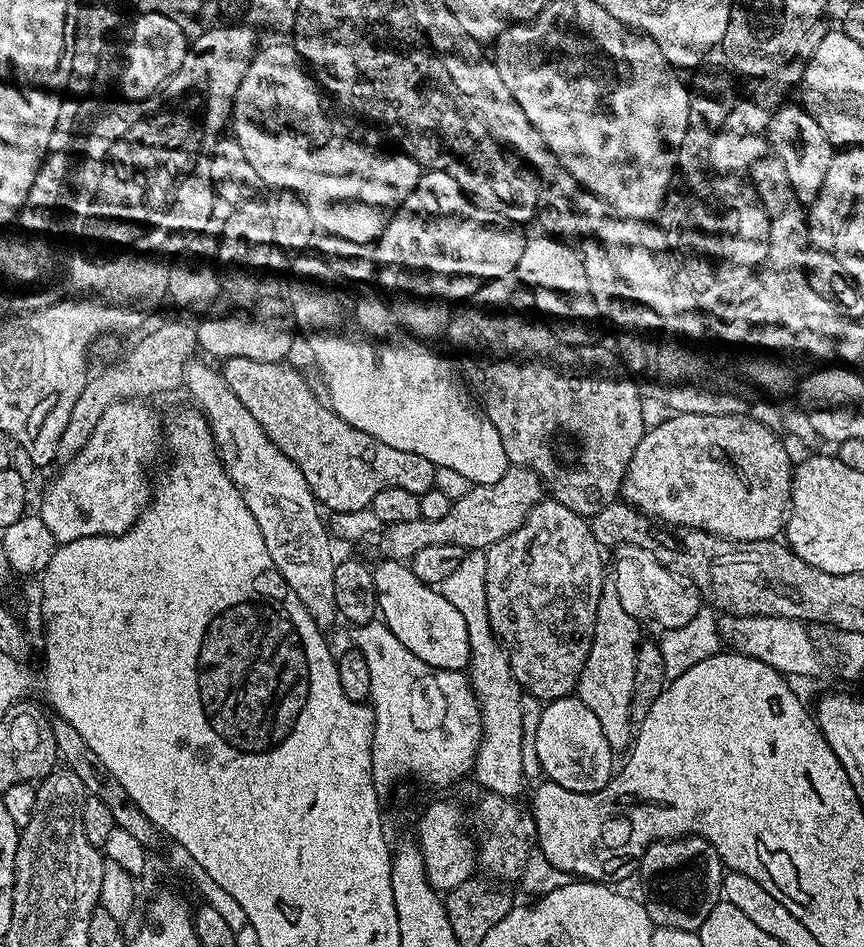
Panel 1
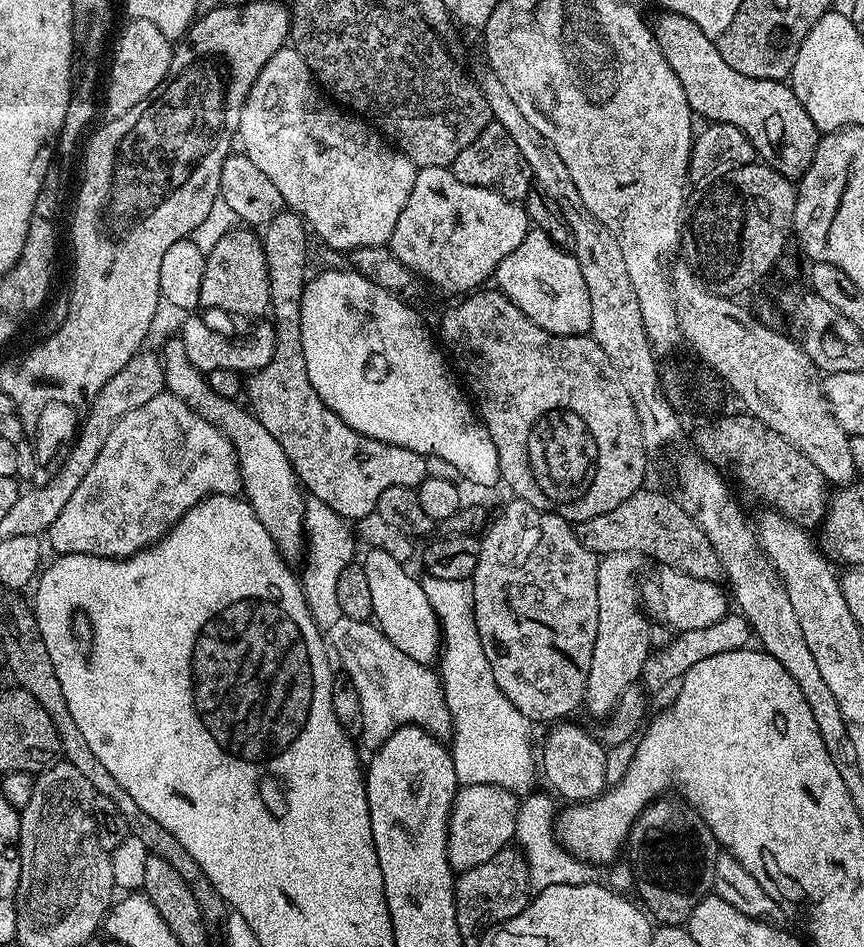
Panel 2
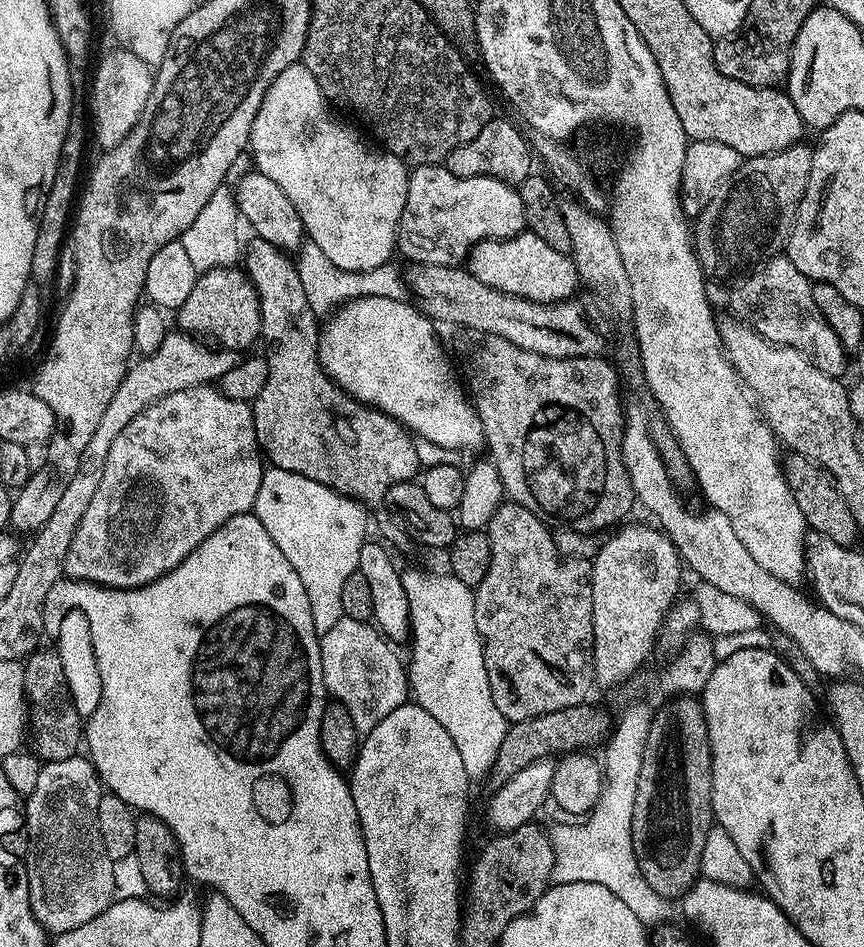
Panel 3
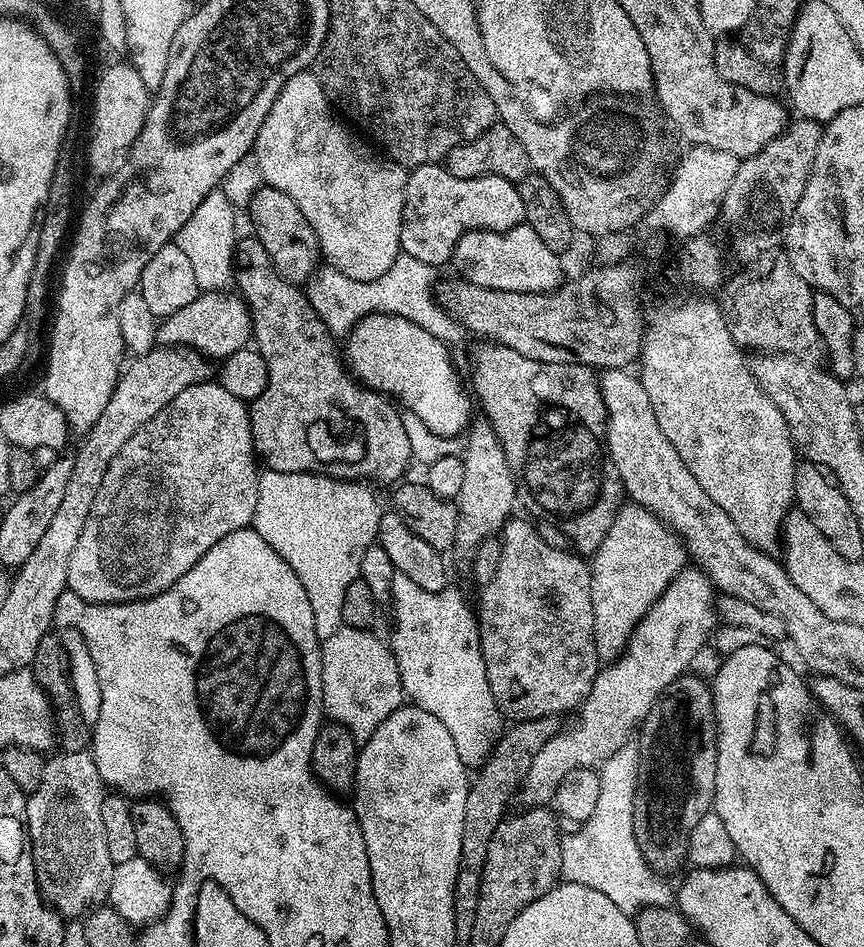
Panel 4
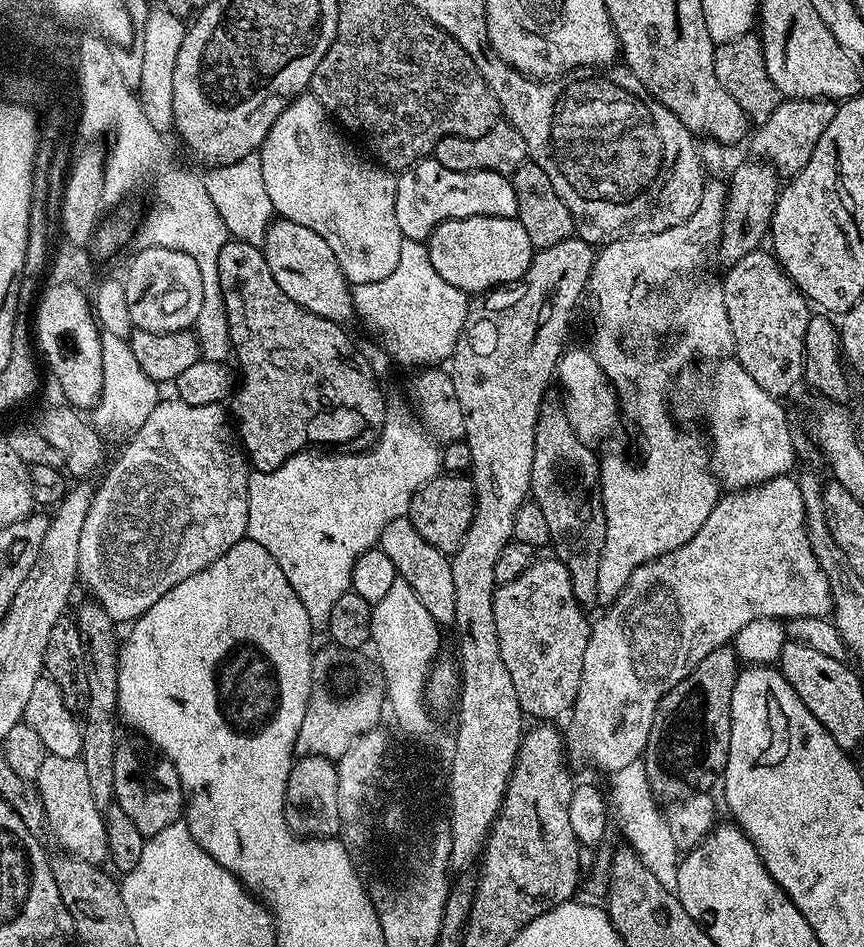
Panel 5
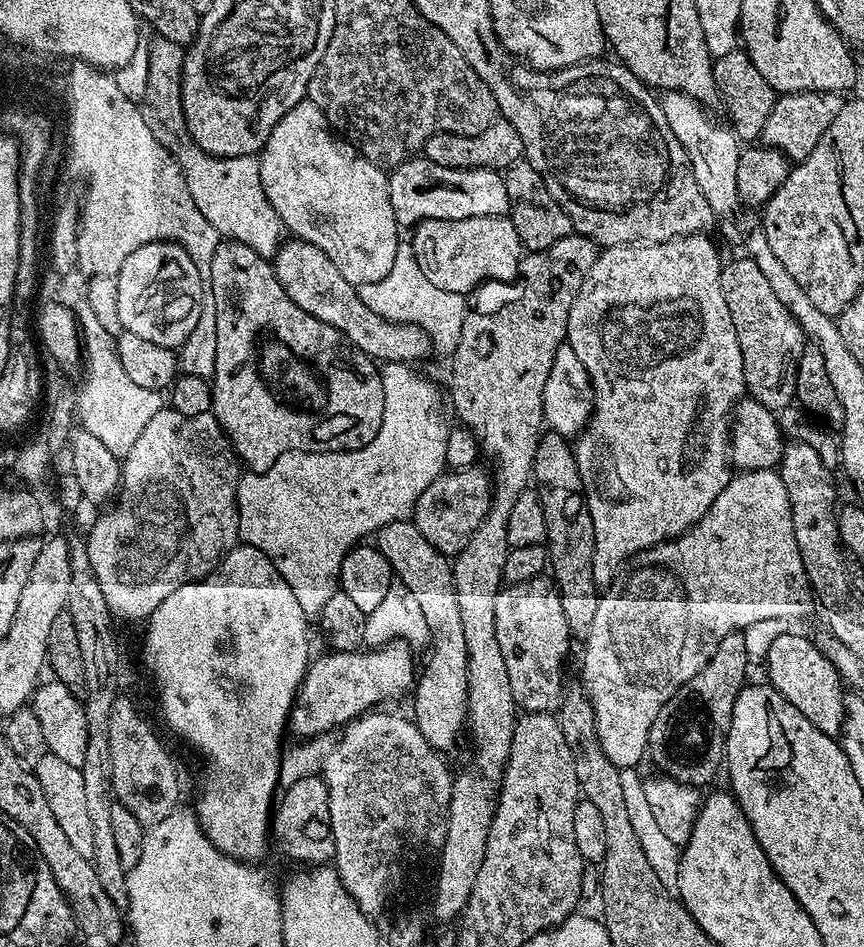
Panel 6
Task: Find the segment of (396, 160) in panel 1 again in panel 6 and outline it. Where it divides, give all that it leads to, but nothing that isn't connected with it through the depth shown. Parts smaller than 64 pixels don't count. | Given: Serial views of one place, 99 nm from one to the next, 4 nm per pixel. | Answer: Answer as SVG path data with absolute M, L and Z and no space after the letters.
M305 98L280 119L278 126L272 128L270 138L258 153L262 190L270 206L274 206L281 225L287 231L289 228L293 237L322 250L322 254L330 258L346 282L357 286L382 282L382 278L386 278L394 266L396 251L402 247L401 229L396 223L394 206L390 206L388 176L385 169L371 164L353 145L341 143L335 138L322 110L318 110L314 101Z

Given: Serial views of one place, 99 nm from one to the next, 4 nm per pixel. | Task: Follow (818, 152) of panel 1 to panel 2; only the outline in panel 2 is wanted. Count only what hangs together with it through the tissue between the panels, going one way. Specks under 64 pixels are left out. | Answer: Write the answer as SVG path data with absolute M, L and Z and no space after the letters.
M661 11L656 24L651 25L656 44L662 50L670 70L678 78L686 102L704 122L729 124L739 130L752 144L752 149L763 163L772 165L777 172L789 178L799 178L814 158L816 143L821 133L814 126L810 114L798 102L787 83L779 80L746 78L738 70L730 70L722 62L715 39L707 37L694 21L682 14Z

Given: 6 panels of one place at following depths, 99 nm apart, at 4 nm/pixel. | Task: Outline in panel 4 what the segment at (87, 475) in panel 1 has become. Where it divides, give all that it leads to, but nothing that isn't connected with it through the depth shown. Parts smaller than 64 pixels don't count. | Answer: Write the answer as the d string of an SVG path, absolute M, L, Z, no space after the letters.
M197 382L184 388L182 394L158 410L158 414L154 414L154 418L150 418L150 422L146 422L110 462L98 494L94 495L94 504L86 518L86 526L82 526L82 534L78 534L78 546L74 546L74 554L70 554L67 591L78 594L78 598L87 604L131 604L133 600L149 600L152 596L162 594L174 586L174 582L178 582L178 578L182 578L182 574L186 574L186 570L190 570L194 562L198 562L198 558L202 558L202 554L214 546L214 542L222 542L226 534L234 534L234 530L242 530L251 525L254 510L258 506L260 472L256 447L252 444L252 427L248 421L250 408L245 401L230 394L218 382L204 383Z

